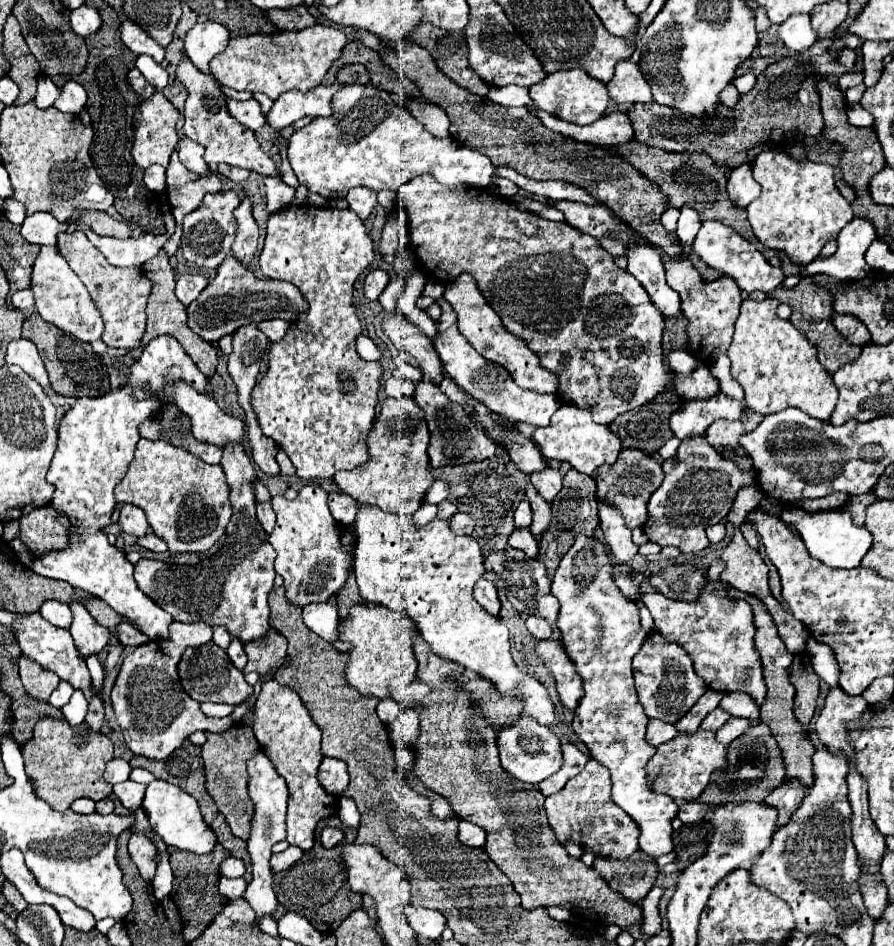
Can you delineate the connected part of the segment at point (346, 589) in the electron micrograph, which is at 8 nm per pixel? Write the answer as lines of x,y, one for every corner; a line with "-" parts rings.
349,570
349,578
345,582
345,586
335,594
335,602
337,602
337,608
339,608
339,618
347,618
349,616
349,610
353,608
353,604
367,604
359,590
357,590
357,584
355,584
355,578
353,578
353,570

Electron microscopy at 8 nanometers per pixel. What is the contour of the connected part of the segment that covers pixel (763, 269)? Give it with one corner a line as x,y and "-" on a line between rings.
717,221
702,222
699,234
695,238
695,250
693,252
699,254
717,272
733,276
735,282
739,284
739,288
745,290
747,294
755,292
755,290
761,290
767,294
767,292
775,290
785,280
785,274
781,268
771,266
767,262
767,258
751,242
741,238
733,228

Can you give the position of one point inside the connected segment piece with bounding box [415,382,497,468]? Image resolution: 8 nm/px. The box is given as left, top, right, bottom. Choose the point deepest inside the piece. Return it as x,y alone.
456,438

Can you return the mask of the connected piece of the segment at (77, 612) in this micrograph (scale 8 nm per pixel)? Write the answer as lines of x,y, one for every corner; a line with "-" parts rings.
73,602
69,604
73,612
73,624
71,624
71,636
75,640
75,646
81,654
81,658
89,658
91,654
98,654
107,645
110,639
108,628
99,626
89,612
83,608
83,604

